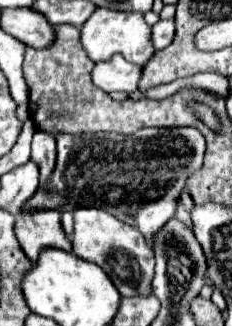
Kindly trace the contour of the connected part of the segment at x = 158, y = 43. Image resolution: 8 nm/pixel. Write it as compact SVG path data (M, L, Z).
M159 20L153 26L153 46L155 46L155 50L169 46L171 40L173 40L173 34L175 34L173 20Z

